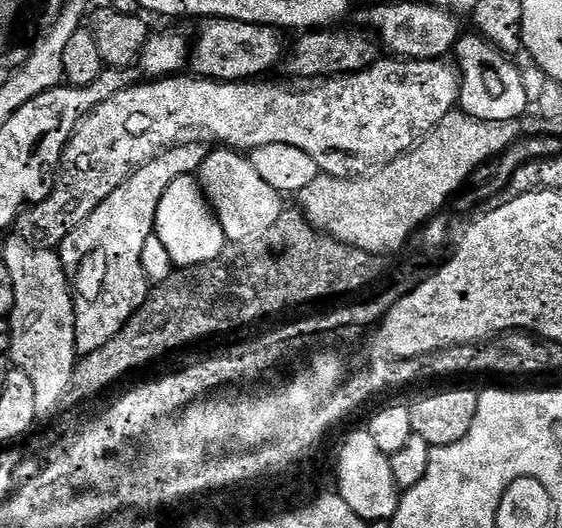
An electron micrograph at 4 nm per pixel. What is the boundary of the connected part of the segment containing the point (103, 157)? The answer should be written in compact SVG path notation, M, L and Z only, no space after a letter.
M383 56L361 72L324 78L308 85L311 86L308 90L299 90L296 94L291 86L263 82L267 80L215 82L211 78L183 77L164 76L144 81L144 86L132 84L109 96L109 100L85 115L71 143L65 148L53 192L44 202L36 202L20 214L18 237L44 248L58 247L67 239L69 232L80 226L130 174L140 170L161 152L189 142L218 144L240 152L265 148L265 144L289 144L313 156L324 174L338 178L364 177L414 150L427 135L434 132L441 120L445 120L445 116L449 116L451 110L458 107L461 75L447 60Z

